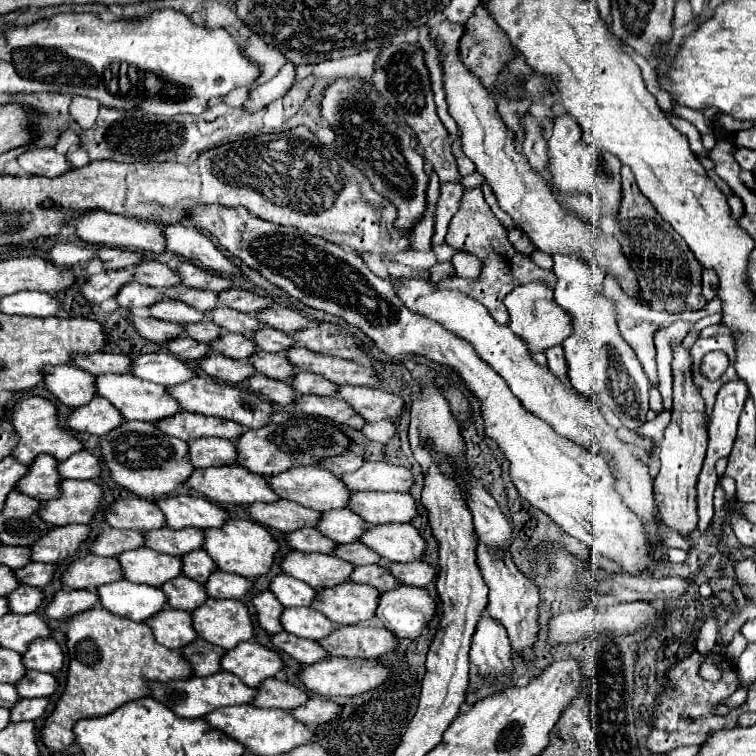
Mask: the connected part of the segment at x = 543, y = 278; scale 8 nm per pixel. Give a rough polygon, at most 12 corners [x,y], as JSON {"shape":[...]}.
{"shape":[[465,188],[445,242],[477,256],[477,280],[437,286],[479,300],[501,326],[505,294],[557,276],[509,242],[479,188]]}

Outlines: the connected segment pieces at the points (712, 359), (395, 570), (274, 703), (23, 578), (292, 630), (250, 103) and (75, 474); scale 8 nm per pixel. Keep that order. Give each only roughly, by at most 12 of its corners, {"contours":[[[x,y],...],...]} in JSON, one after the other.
{"contours":[[[722,351],[706,354],[701,374],[707,380],[717,380],[729,366]],[[423,560],[385,564],[397,582],[425,588],[435,568]],[[283,680],[257,686],[251,706],[291,710],[309,696]],[[29,562],[17,568],[21,584],[43,588],[53,578],[53,564]],[[283,608],[285,632],[321,640],[333,630],[317,610]],[[287,64],[269,82],[253,88],[249,112],[281,98],[295,82],[295,64]],[[75,452],[57,464],[59,476],[91,480],[101,462],[89,452]]]}

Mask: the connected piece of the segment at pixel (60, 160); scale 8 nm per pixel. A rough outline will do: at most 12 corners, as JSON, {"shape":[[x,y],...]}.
{"shape":[[31,148],[17,158],[25,174],[59,176],[71,168],[55,148]]}

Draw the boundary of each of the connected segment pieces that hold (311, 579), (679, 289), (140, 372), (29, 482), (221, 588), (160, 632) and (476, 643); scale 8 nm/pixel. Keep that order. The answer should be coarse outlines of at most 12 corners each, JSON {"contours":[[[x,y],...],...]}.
{"contours":[[[291,550],[283,574],[315,590],[347,582],[351,564]],[[621,166],[615,238],[637,302],[703,310],[699,260]],[[143,354],[129,374],[155,384],[191,380],[195,366],[173,354]],[[39,454],[17,492],[35,500],[59,494],[57,460]],[[213,570],[203,584],[211,598],[241,598],[253,582]],[[163,608],[147,618],[155,640],[183,648],[197,638],[191,616]],[[483,612],[471,642],[471,662],[487,678],[513,672],[503,624]]]}

